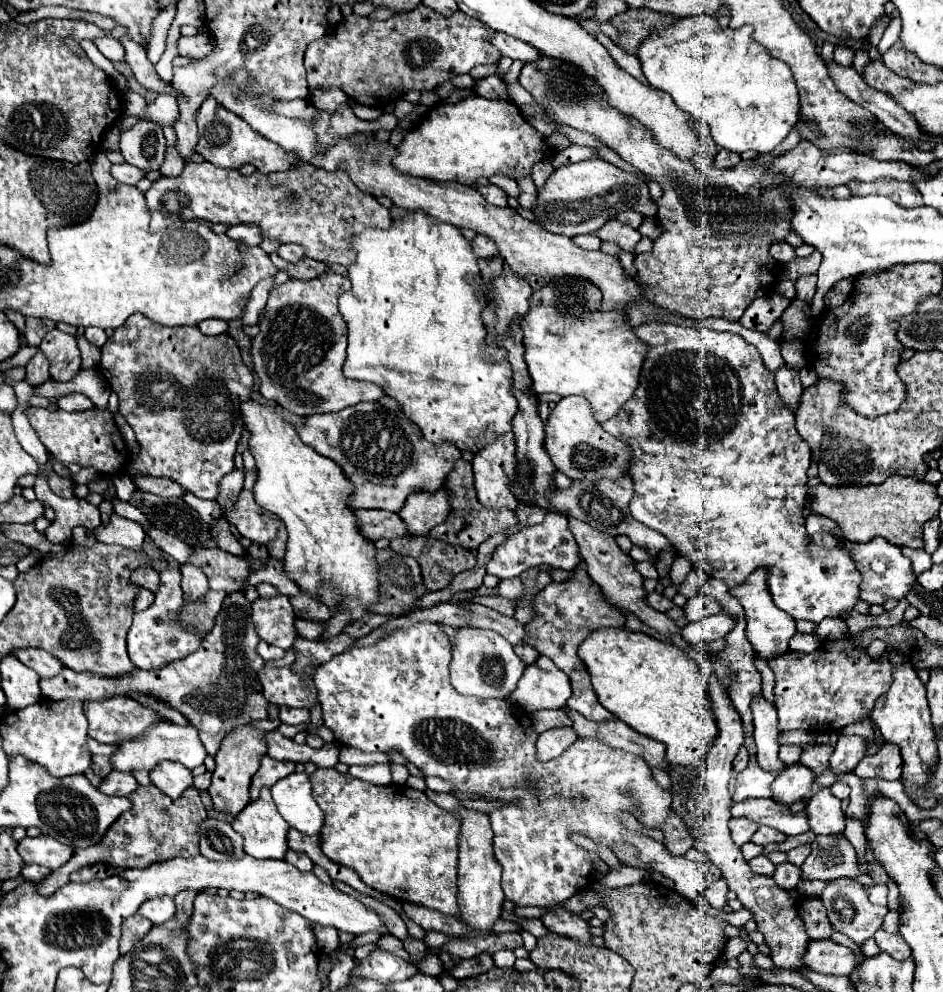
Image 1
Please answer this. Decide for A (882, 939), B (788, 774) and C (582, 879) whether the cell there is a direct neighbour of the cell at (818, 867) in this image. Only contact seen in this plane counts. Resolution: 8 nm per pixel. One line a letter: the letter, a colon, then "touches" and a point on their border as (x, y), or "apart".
A: apart
B: apart
C: apart

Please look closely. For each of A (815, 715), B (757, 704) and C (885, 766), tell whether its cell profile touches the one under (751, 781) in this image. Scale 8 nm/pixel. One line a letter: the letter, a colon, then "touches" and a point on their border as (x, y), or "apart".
A: apart
B: touches (762, 767)
C: apart

